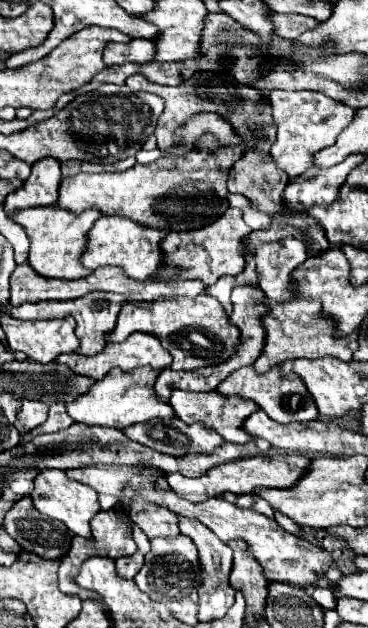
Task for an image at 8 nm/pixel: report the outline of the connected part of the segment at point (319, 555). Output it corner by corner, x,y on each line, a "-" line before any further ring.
141,472
141,476
133,476
133,480
129,480
129,484
125,486
125,498
135,500
135,498
143,498
145,502
157,504
157,506
165,506
171,512
177,512
181,516
191,516
195,520
201,520
201,524
205,524
209,530
213,530
213,534
219,540
245,540
249,544
251,554
259,560
259,564
265,570
265,578
271,582
287,582
293,586
301,586
307,588
311,586
317,578
321,578
329,564
331,564
331,552
319,548
317,544
311,544
299,536
293,536
285,530
281,530
281,526
251,510
251,508
239,508
227,500
219,500
219,498
209,498
201,504
193,504
189,500
181,500
173,490
169,492
157,492
157,488
153,488
153,484
157,484
157,480
165,476
165,472

